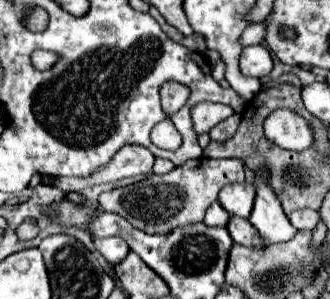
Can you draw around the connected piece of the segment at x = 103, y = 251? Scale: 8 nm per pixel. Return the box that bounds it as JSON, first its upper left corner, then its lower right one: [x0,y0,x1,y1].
[95,238,129,264]

